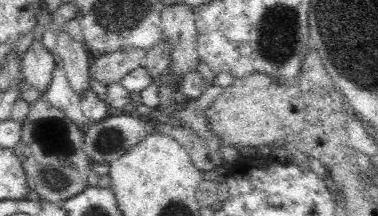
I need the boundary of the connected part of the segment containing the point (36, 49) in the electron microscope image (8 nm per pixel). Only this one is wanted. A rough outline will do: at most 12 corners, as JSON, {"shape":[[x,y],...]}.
{"shape":[[41,40],[23,54],[22,77],[43,98],[56,65]]}

